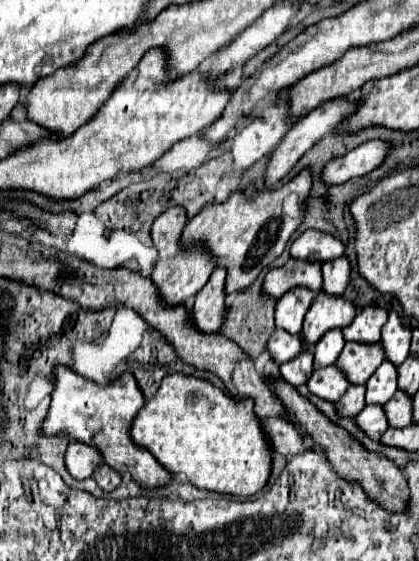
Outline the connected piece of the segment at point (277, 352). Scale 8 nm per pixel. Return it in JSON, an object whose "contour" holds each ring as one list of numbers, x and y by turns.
{"contour":[[277,329,271,335,267,349,277,363,287,363,305,349,305,341,303,341,303,335,291,335,287,331]]}

